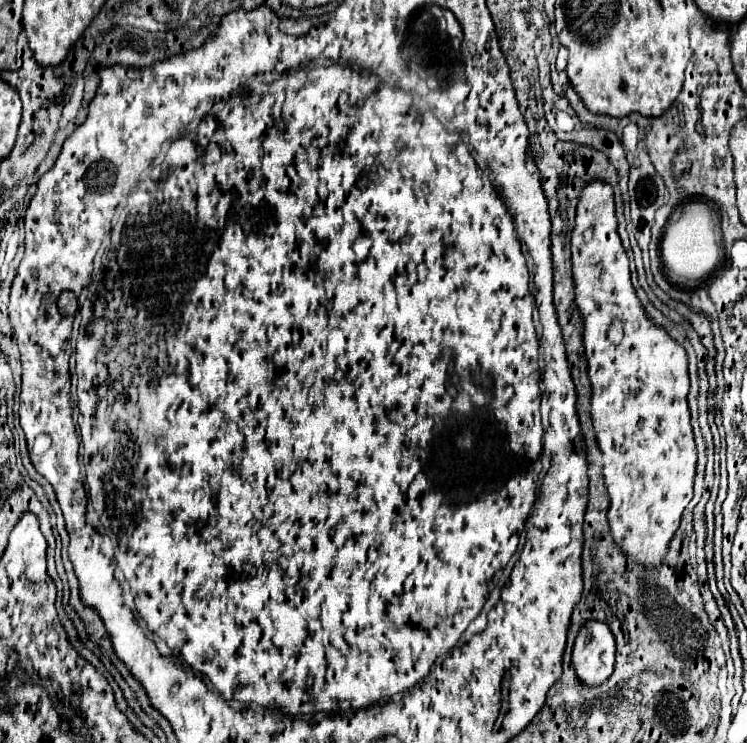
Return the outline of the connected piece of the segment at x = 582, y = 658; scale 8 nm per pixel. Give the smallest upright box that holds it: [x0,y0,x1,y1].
[573,621,615,685]

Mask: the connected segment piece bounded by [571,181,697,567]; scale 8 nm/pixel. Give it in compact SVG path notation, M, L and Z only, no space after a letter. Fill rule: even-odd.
M603 181L589 183L579 197L577 207L577 225L571 235L571 253L573 253L573 277L575 277L575 301L583 313L583 339L585 355L589 363L591 383L601 387L593 389L593 425L597 431L599 449L603 453L603 473L605 485L611 499L609 507L609 525L613 539L625 551L625 555L637 559L641 565L661 565L661 559L667 553L669 541L679 527L683 509L693 497L693 477L697 463L697 449L693 441L693 429L689 423L687 391L689 391L689 373L687 373L687 353L673 341L665 329L653 325L631 285L629 277L629 259L621 245L617 233L615 201L611 185ZM611 319L623 323L623 335L619 343L609 343L607 331Z

